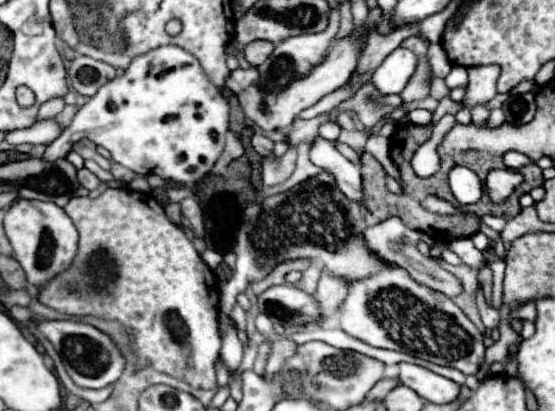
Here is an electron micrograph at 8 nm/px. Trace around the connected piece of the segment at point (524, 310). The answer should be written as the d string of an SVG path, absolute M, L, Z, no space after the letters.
M533 301L521 303L521 305L513 307L513 309L509 311L509 315L511 315L513 319L529 319L529 321L535 321L535 315L537 315L537 311L535 311L535 303L533 303Z

